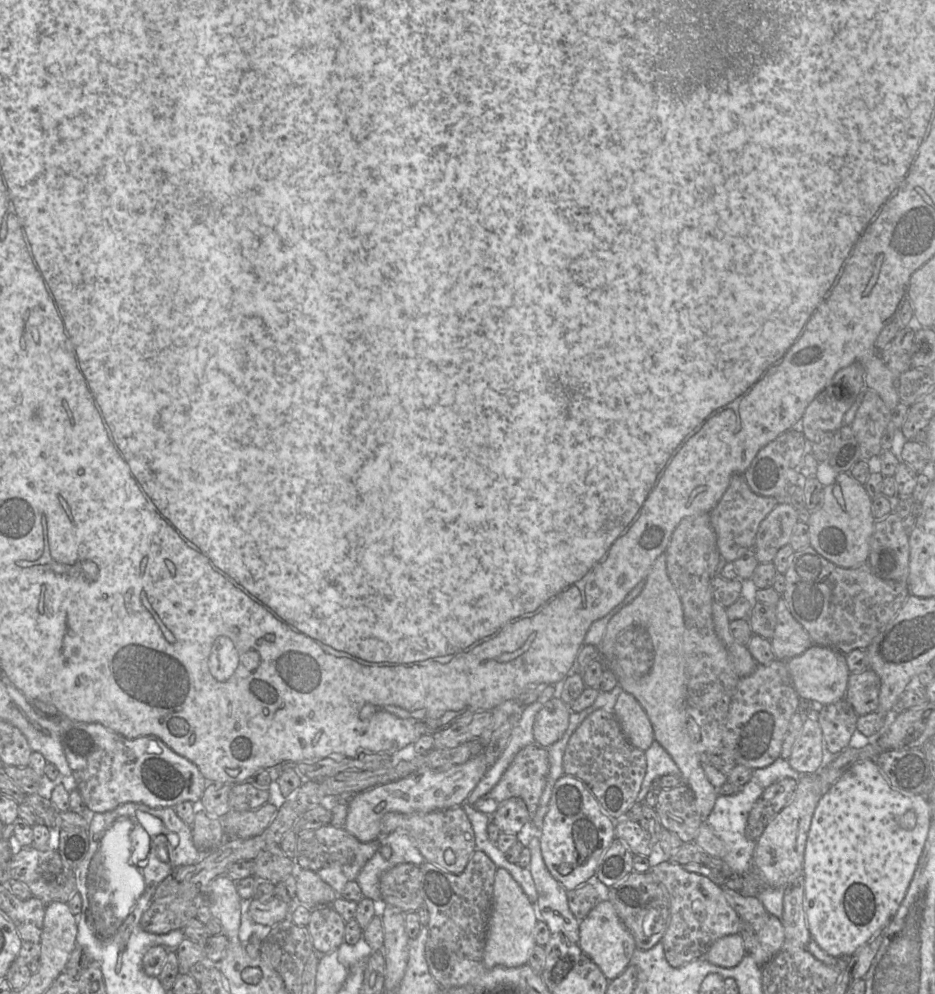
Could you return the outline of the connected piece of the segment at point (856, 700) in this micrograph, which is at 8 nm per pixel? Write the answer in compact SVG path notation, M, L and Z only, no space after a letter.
M872 669L850 673L845 698L857 715L864 716L879 710L880 688L880 678Z

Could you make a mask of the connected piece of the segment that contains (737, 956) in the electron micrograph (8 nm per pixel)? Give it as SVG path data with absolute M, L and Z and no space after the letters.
M732 934L716 940L704 958L716 966L731 968L737 966L745 955L742 937L739 934Z

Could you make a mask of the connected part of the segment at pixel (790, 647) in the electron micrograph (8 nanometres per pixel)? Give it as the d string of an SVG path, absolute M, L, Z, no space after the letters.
M782 597L776 605L776 626L770 642L775 660L779 661L799 656L813 645L809 634L792 616Z

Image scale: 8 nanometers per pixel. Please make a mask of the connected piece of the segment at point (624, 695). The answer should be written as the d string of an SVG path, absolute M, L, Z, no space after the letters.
M623 690L617 698L613 713L626 739L634 747L646 751L655 740L654 730L638 700Z

